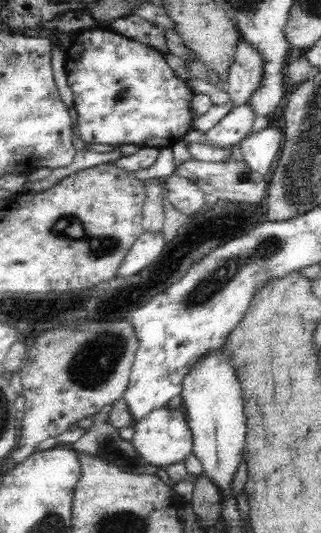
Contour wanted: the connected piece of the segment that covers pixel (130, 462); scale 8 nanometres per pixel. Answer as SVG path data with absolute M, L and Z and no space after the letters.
M111 405L102 407L94 419L94 424L87 429L73 445L73 451L89 453L95 457L101 457L107 463L116 465L125 473L145 475L155 473L158 469L143 462L141 457L133 450L130 442L118 438L117 428L111 427L106 422Z

